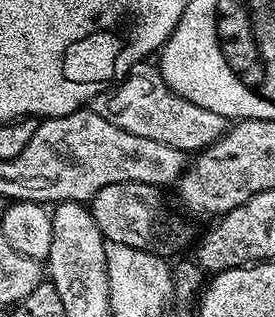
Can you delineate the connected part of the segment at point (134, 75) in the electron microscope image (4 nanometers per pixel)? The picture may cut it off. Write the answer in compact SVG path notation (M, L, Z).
M150 62L134 64L130 71L117 81L116 87L107 87L100 95L94 97L92 110L100 114L108 122L128 130L142 138L152 138L156 142L164 142L187 154L197 154L212 142L218 140L226 133L228 121L225 116L212 114L212 110L204 110L204 106L196 106L192 102L185 100L180 94L176 94L172 88L166 85L162 77L161 67L150 65Z

